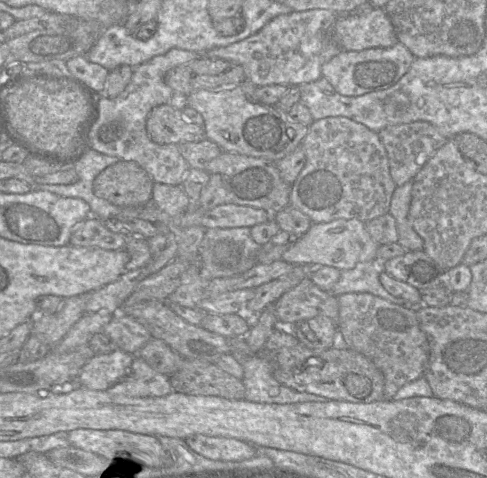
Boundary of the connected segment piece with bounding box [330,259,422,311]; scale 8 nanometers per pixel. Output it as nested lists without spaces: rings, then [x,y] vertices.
[[[378,259],[358,263],[353,269],[341,270],[341,276],[330,293],[336,297],[345,293],[370,293],[417,311],[422,305],[414,305],[404,298],[393,296],[383,287],[379,278],[382,270],[382,263]]]

